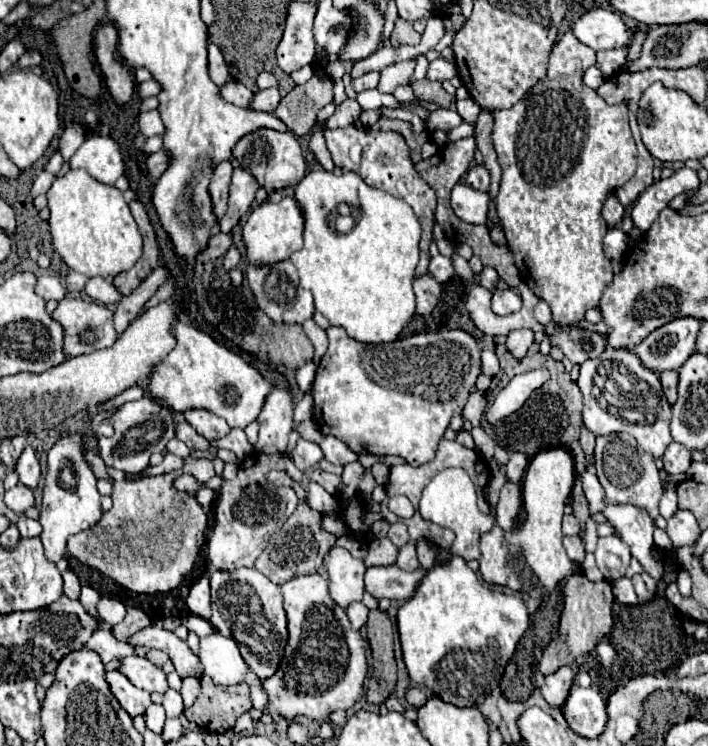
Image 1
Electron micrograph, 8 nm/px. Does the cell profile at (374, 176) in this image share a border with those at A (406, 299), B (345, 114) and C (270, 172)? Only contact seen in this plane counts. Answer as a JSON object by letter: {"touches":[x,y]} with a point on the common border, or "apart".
{"A":{"touches":[399,199]},"B":{"touches":[338,127]},"C":"apart"}

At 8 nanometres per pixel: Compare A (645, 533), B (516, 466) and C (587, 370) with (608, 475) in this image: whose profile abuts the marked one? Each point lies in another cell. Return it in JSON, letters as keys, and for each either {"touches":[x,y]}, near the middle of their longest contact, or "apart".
{"A":{"touches":[634,505]},"B":"apart","C":{"touches":[633,437]}}

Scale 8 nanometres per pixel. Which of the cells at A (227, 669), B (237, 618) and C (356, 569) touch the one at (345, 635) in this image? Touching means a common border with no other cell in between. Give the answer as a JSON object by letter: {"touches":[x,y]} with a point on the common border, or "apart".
{"A":{"touches":[266,692]},"B":{"touches":[286,633]},"C":{"touches":[329,594]}}

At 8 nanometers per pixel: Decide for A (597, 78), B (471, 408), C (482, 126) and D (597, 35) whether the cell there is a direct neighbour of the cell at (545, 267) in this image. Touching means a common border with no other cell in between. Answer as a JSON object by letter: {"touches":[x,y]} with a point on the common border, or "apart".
{"A":{"touches":[583,80]},"B":"apart","C":{"touches":[496,155]},"D":{"touches":[582,41]}}

